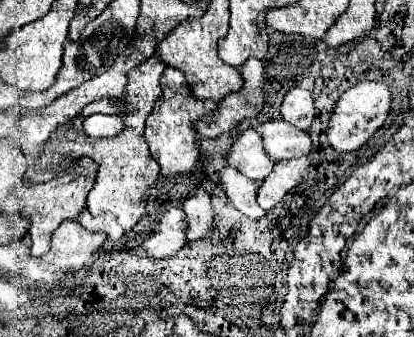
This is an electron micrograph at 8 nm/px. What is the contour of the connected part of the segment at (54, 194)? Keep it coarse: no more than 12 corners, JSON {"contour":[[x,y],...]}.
{"contour":[[83,157],[63,177],[21,195],[31,255],[49,251],[63,221],[77,221],[95,185]]}

